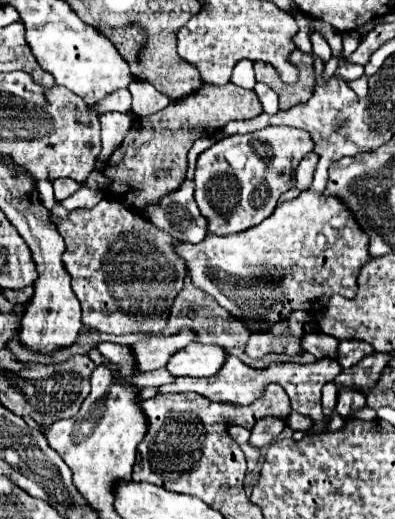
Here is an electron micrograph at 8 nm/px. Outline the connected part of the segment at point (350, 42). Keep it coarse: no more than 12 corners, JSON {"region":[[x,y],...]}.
{"region":[[359,35],[343,36],[342,55],[350,56],[358,47]]}

